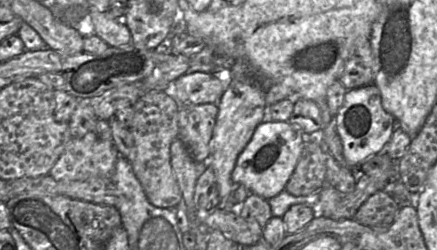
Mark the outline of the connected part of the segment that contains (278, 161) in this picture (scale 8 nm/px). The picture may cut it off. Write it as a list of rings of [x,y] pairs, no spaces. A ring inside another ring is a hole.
[[[265,108],[265,117],[263,119],[263,122],[261,122],[257,128],[254,131],[254,134],[251,138],[251,140],[249,141],[249,143],[245,146],[245,148],[243,149],[243,151],[239,154],[235,167],[232,171],[232,181],[234,182],[235,185],[243,185],[245,186],[251,193],[259,195],[261,197],[263,197],[266,200],[271,199],[272,197],[277,196],[280,192],[282,192],[284,189],[286,189],[286,184],[288,182],[288,180],[290,179],[290,177],[292,176],[295,167],[298,163],[298,160],[300,158],[300,155],[302,153],[302,149],[303,149],[303,140],[302,140],[302,135],[303,135],[303,131],[301,131],[300,128],[298,128],[297,126],[294,126],[293,124],[291,124],[290,122],[285,122],[285,121],[273,121],[272,119],[270,119],[269,116],[266,115],[266,108]]]

